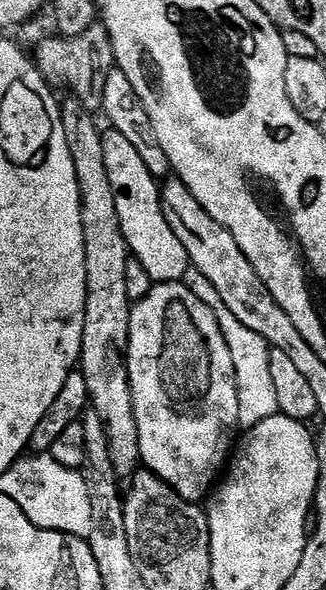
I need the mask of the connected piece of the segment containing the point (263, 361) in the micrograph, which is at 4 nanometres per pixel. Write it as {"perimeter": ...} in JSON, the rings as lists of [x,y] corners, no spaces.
{"perimeter":[[[194,267],[189,268],[186,271],[184,283],[188,290],[192,290],[192,294],[196,294],[196,298],[200,298],[200,302],[204,302],[204,306],[208,306],[212,310],[212,314],[216,314],[216,322],[220,322],[220,330],[224,334],[224,342],[228,342],[228,350],[232,354],[232,366],[236,366],[236,390],[240,398],[239,429],[252,429],[260,422],[264,422],[264,418],[279,415],[276,389],[273,386],[272,373],[268,367],[270,343],[264,338],[260,338],[260,334],[248,330],[248,326],[244,326],[244,322],[237,320],[236,314],[232,314],[232,310],[228,310],[228,306],[224,306],[224,302],[220,302],[220,294],[216,294],[216,286],[212,286],[212,282],[208,282],[208,278],[204,278],[204,274],[200,274],[200,270],[196,270]]]}

